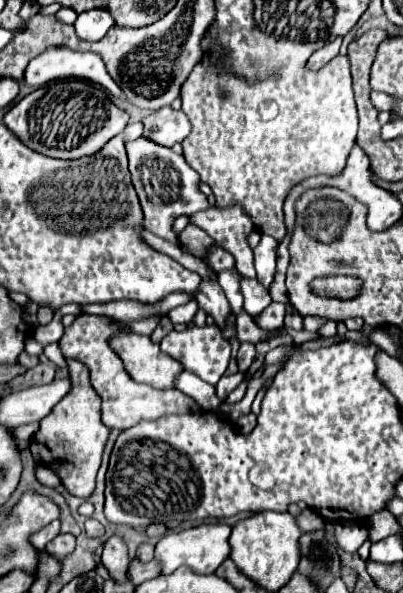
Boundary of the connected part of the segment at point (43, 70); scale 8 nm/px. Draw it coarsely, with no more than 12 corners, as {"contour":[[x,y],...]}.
{"contour":[[52,47],[32,59],[24,81],[88,79],[114,99],[122,89],[94,53]]}

